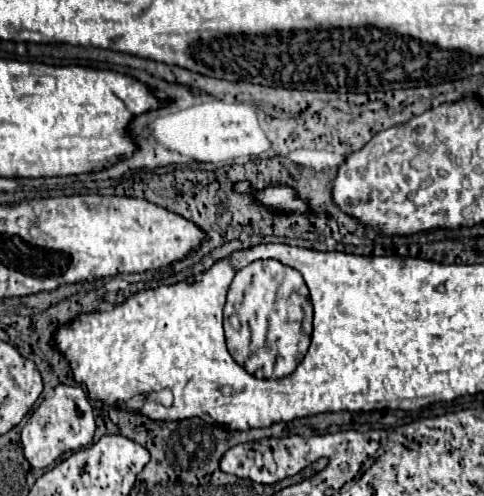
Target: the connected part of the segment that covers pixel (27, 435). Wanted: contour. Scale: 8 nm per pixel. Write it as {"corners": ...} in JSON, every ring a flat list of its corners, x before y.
{"corners":[[57,386,51,396,43,398,43,402,33,410,27,424,21,430,21,444,27,462,33,468,47,468,51,466,61,454,75,452,93,442,95,434,95,416,89,404,87,392,81,386]]}

